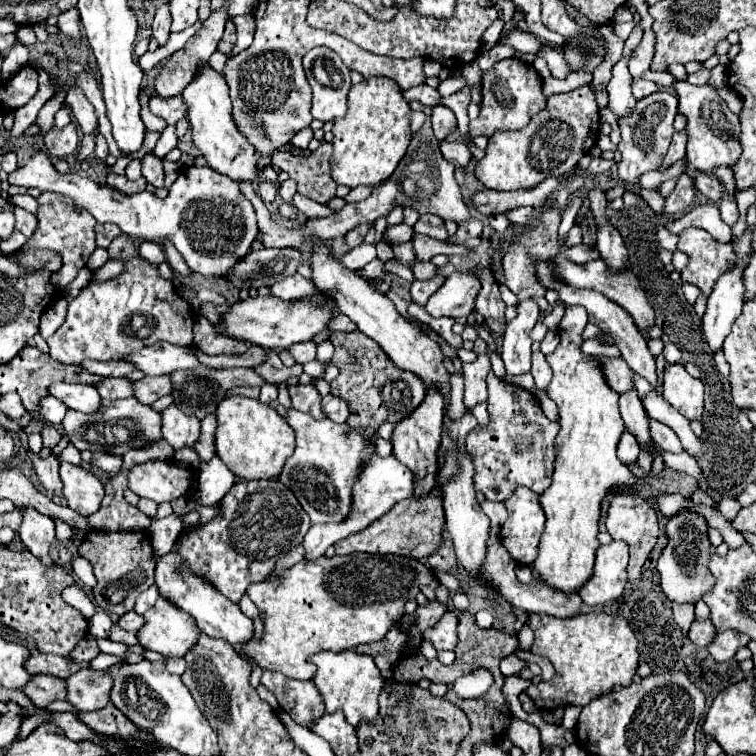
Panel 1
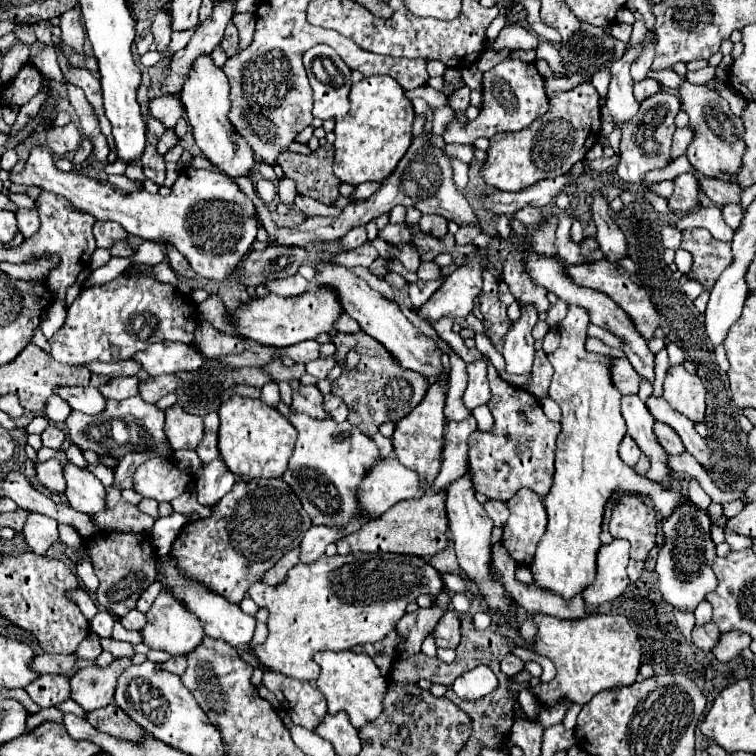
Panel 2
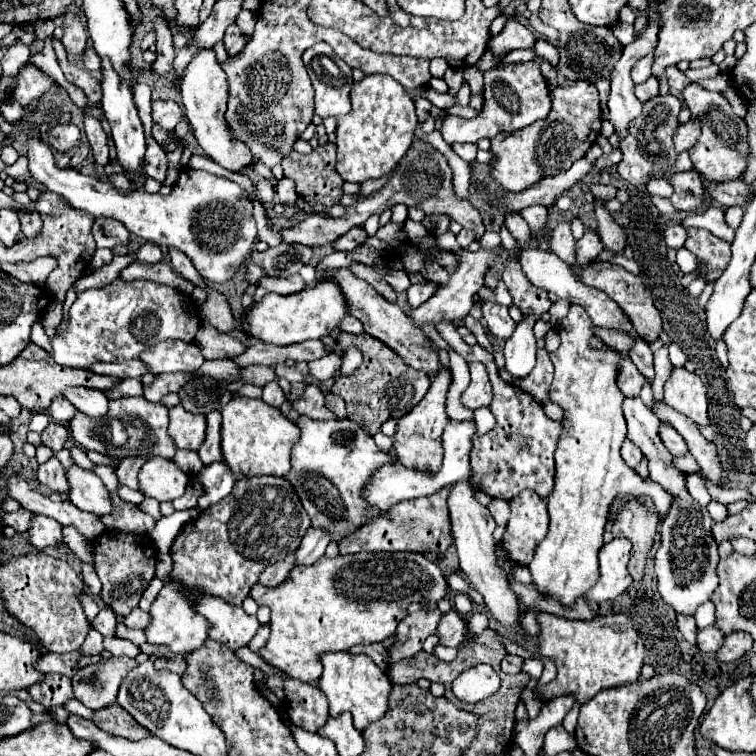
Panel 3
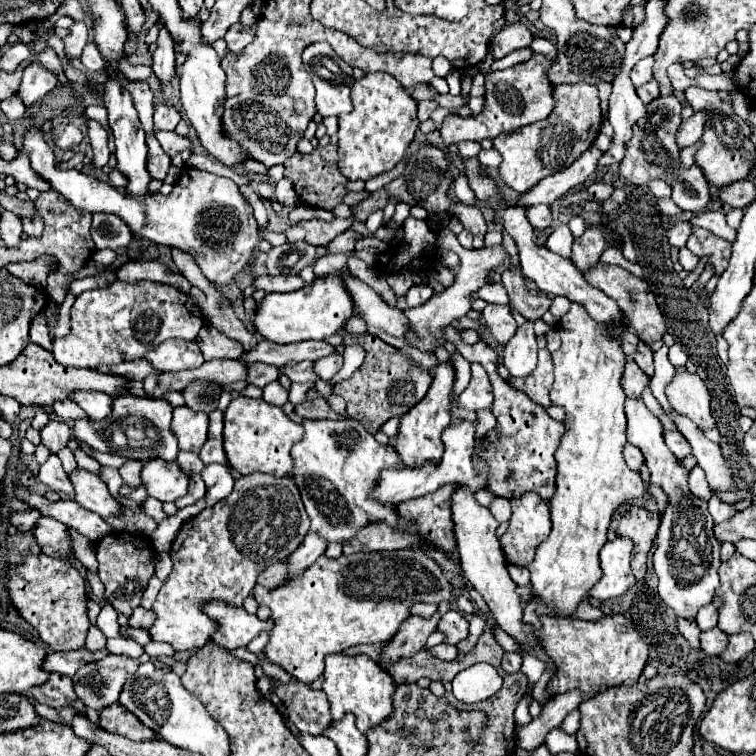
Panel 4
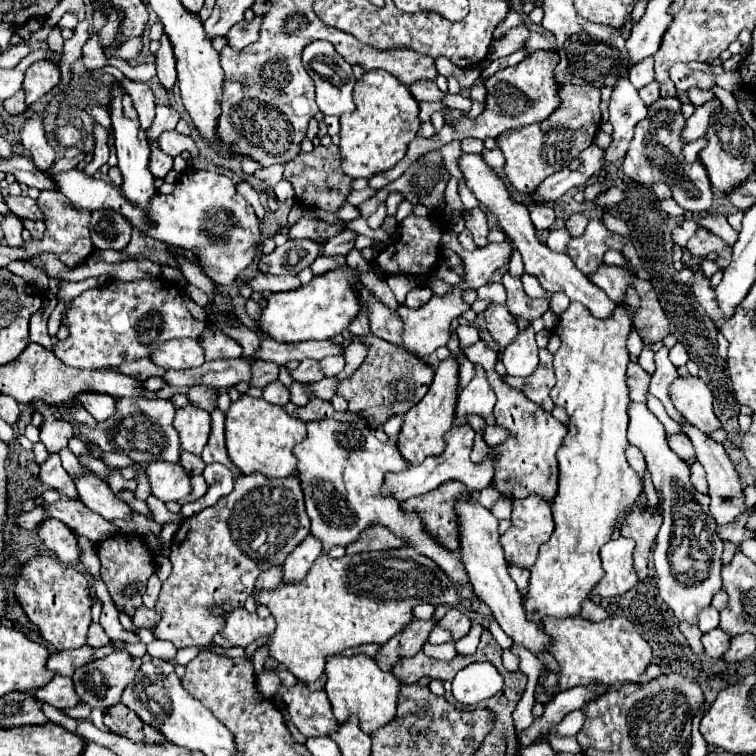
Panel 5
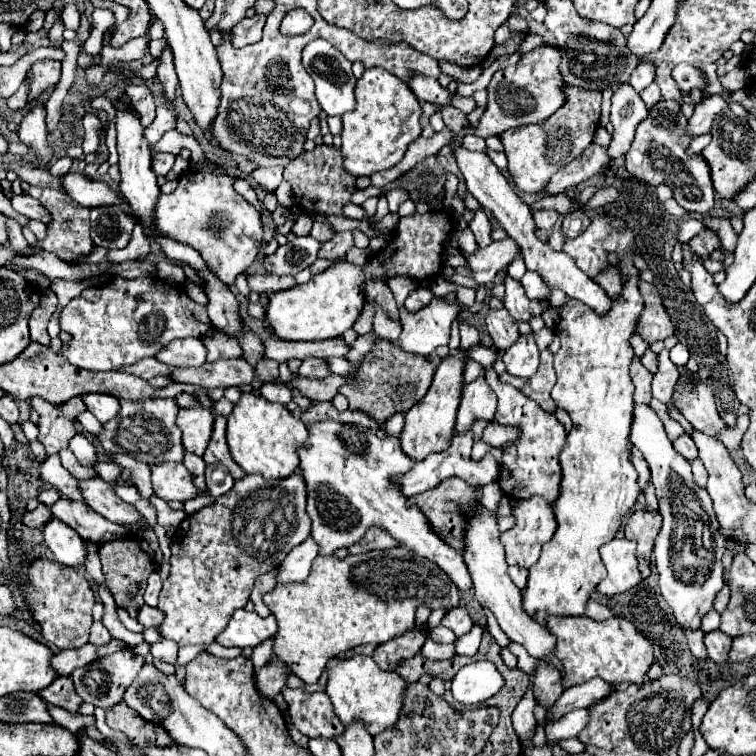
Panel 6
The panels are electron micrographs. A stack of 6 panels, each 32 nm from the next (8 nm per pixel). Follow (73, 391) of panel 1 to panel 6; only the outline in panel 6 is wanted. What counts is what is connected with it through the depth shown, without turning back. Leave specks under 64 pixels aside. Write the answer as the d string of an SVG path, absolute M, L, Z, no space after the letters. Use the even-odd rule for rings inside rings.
M84 394L82 396L88 412L92 412L98 422L108 422L110 418L114 418L118 414L118 398L110 396L110 394Z

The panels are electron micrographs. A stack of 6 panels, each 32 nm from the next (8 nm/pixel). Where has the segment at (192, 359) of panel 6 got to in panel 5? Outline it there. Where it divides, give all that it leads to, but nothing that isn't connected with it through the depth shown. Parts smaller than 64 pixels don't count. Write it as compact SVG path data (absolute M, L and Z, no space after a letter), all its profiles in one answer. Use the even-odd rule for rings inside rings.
M170 340L158 346L158 350L150 354L150 360L164 370L196 368L204 364L204 350L200 348L198 340Z

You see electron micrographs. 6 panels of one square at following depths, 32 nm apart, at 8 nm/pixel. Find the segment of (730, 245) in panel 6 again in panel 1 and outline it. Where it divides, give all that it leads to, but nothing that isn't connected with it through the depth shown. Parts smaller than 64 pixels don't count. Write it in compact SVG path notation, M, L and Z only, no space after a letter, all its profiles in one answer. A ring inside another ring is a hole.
M712 202L698 204L698 206L690 208L686 214L682 214L680 218L670 220L670 222L664 224L664 228L666 228L666 230L672 230L674 234L680 234L682 230L686 230L686 228L690 228L690 226L706 230L706 232L708 232L714 240L718 240L718 242L730 242L730 238L732 238L730 226L722 222L718 207Z

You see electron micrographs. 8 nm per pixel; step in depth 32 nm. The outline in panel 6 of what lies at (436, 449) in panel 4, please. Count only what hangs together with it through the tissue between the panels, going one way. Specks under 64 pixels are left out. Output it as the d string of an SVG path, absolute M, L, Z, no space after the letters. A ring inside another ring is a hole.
M460 350L458 354L450 354L440 362L436 368L434 380L426 396L404 414L404 430L400 434L400 446L402 452L408 458L414 458L414 462L422 462L428 454L432 452L444 452L450 446L450 436L454 430L456 422L456 410L460 404L460 394L462 394L462 370L464 370L464 360L466 352Z

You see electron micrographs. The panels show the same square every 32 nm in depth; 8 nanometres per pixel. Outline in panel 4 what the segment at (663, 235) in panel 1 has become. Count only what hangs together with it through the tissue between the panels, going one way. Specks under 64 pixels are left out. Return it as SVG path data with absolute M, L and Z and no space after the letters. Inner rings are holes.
M684 220L676 222L676 224L668 230L668 242L670 242L670 246L674 246L674 248L684 248L684 246L686 246L686 240L690 238L690 230L692 230L692 226L690 226L688 222L684 222Z

